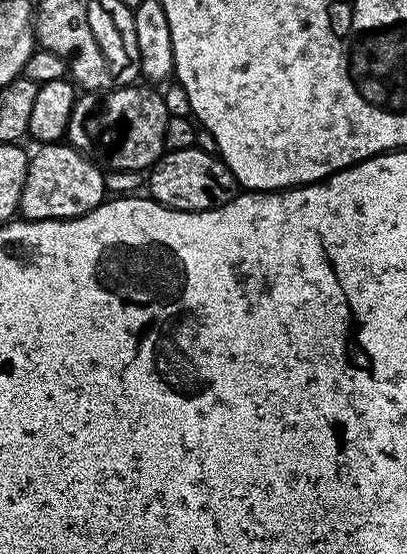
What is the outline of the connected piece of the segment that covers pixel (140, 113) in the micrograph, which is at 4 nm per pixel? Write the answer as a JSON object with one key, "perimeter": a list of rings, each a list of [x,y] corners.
{"perimeter":[[[148,85],[120,86],[105,93],[85,92],[71,112],[68,145],[81,151],[102,167],[113,170],[148,171],[166,153],[163,132],[167,132],[167,104],[160,93]]]}

